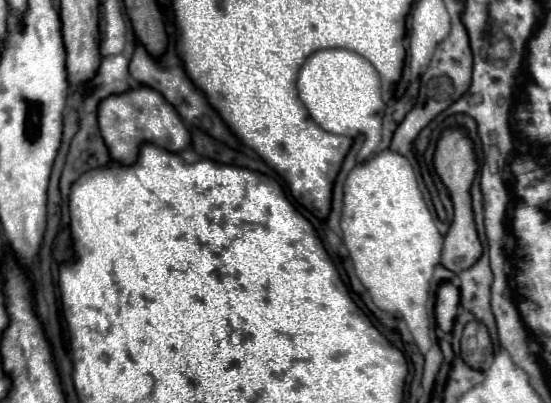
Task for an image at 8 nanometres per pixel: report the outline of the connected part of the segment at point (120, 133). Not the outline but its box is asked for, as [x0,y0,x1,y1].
[98,85,190,165]

